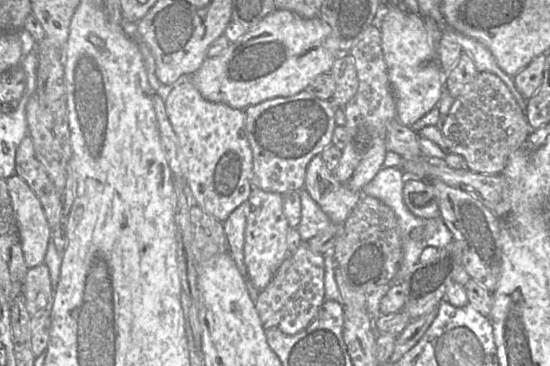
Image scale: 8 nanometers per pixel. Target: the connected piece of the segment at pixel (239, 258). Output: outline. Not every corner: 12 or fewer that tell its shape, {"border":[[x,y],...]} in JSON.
{"border":[[239,205],[223,222],[229,252],[246,282],[252,301],[259,291],[244,261],[246,216]]}

